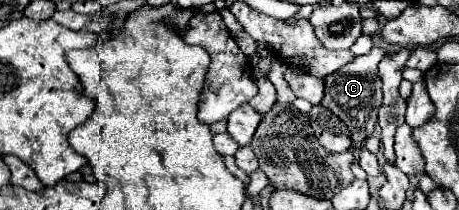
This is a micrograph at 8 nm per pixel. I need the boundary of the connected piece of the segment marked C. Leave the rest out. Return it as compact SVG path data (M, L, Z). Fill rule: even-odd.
M374 46L368 54L356 56L354 62L346 64L338 72L324 78L326 92L324 92L324 98L320 104L326 106L328 110L332 110L352 132L352 148L350 150L360 148L362 142L374 132L378 108L382 102L382 90L380 90L382 84L378 80L378 62L384 58L384 54L386 54L384 48Z

